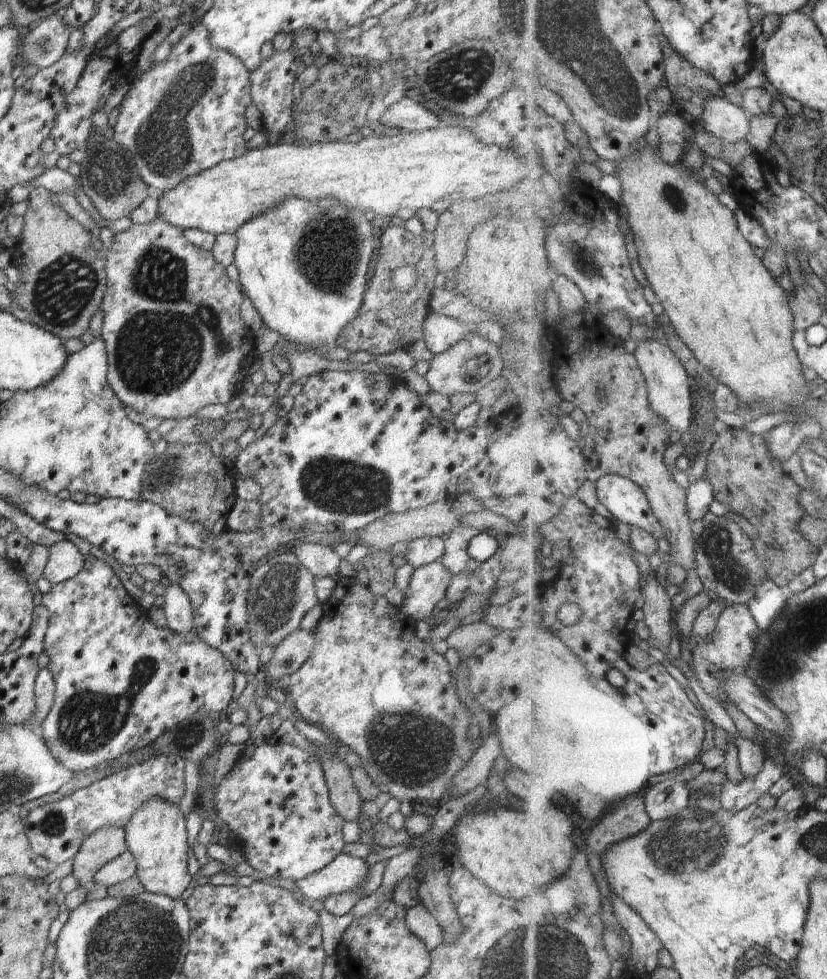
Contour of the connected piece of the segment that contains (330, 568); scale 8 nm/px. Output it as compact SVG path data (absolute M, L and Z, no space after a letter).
M302 540L292 551L315 578L338 578L338 567L342 558L330 546Z

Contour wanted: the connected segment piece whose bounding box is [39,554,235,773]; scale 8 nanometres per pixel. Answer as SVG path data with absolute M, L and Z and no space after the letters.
M91 554L83 557L82 570L74 578L52 585L50 592L42 595L41 603L49 612L44 652L49 658L47 668L54 679L55 694L39 735L54 758L75 773L148 748L166 730L196 712L224 716L233 708L235 673L230 660L204 644L194 631L178 634L168 627L154 626L147 610L126 591L104 560Z

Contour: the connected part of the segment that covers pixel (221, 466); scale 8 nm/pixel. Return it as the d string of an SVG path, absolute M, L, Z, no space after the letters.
M207 443L195 445L169 444L164 453L154 457L144 468L142 499L163 508L170 516L198 522L211 530L214 523L226 516L236 502L235 479L227 463L217 458Z

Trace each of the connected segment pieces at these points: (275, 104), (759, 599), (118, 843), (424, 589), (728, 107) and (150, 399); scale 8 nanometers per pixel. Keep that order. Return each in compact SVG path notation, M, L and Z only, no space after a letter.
M296 47L285 51L275 51L271 57L262 58L262 64L256 70L248 72L248 80L251 84L251 108L258 108L262 114L265 131L271 137L280 135L280 132L292 120L291 105L294 101L292 90L294 90L294 82L296 82L298 73L302 68L298 57L299 50Z
M772 579L766 580L758 588L758 596L752 600L752 604L749 607L752 610L752 614L756 616L762 631L768 632L772 628L772 624L776 624L780 614L786 612L784 608L788 606L790 595L789 586L778 586Z
M106 826L88 834L82 842L78 854L73 858L73 876L79 886L92 890L96 872L114 860L119 854L124 854L129 848L126 844L125 829L116 826Z
M442 562L413 569L410 586L404 590L403 604L400 610L415 621L424 621L432 615L434 606L445 597L450 584L450 572L442 566Z
M724 96L708 100L701 119L708 131L732 144L744 142L750 134L751 117L743 107Z
M160 218L141 225L132 224L130 228L113 236L111 246L103 253L105 255L106 267L106 292L100 306L103 314L101 339L106 346L107 381L112 392L120 399L124 406L134 409L144 418L158 417L166 420L168 418L184 420L195 417L197 412L209 405L223 407L230 402L233 395L242 390L242 385L250 377L248 370L254 362L254 346L252 346L252 332L246 328L241 319L240 305L245 294L237 282L232 282L226 274L227 267L218 264L214 260L211 251L207 251L190 244L184 236L183 230L176 228Z

